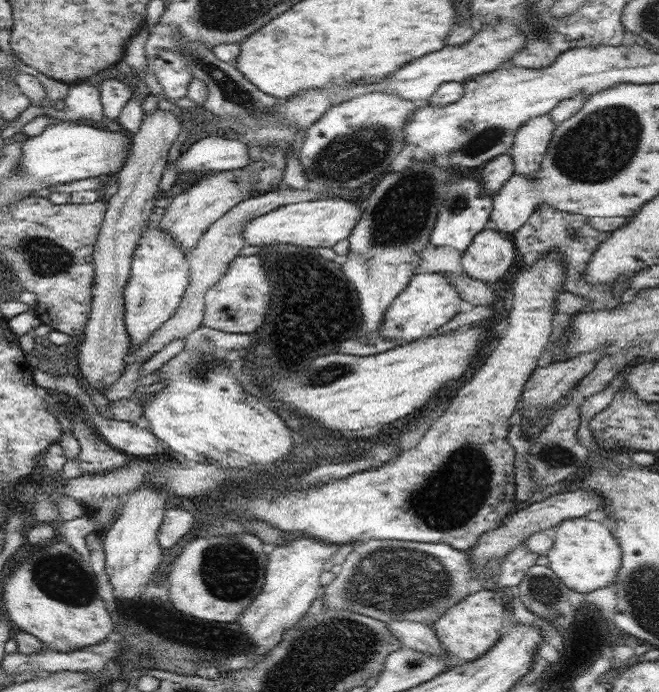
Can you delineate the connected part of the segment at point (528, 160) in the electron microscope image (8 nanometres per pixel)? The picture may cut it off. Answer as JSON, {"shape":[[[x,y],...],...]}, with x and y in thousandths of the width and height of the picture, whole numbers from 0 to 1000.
{"shape":[[[833,165],[804,171],[789,182],[777,211],[781,251],[813,257],[845,181]]]}

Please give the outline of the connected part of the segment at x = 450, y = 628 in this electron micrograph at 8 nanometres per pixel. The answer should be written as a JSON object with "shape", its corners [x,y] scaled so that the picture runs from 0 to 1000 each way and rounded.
{"shape":[[[730,851],[712,858],[680,879],[656,903],[669,934],[681,944],[704,951],[706,957],[722,954],[745,939],[757,926],[769,866],[759,853]]]}

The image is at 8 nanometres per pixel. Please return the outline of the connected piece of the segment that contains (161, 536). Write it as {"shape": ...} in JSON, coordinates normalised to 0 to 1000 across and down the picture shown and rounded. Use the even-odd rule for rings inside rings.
{"shape":[[[275,734],[250,737],[238,777],[244,793],[259,793],[264,790],[276,775],[288,769],[293,757],[291,743],[285,737],[276,737]]]}

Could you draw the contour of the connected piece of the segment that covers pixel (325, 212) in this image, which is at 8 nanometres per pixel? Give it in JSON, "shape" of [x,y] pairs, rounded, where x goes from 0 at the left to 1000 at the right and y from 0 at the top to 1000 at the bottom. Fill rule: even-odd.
{"shape":[[[492,285],[467,292],[434,295],[401,312],[392,312],[373,324],[367,340],[375,354],[398,355],[419,350],[419,353],[452,353],[464,358],[504,358],[534,338],[534,331],[546,318],[546,312],[549,306],[537,290],[514,285]]]}

